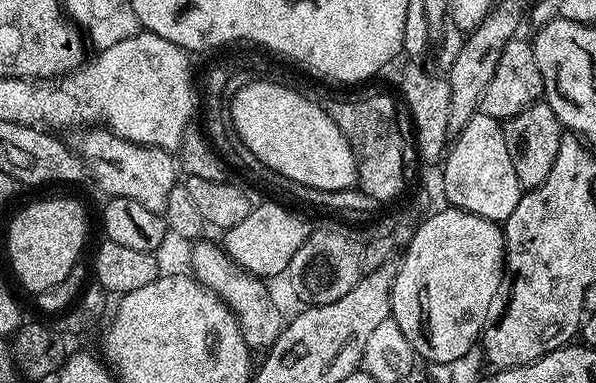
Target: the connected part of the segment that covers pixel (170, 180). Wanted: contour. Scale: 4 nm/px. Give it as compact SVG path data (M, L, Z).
M89 126L75 143L75 151L85 163L88 175L106 193L106 197L122 196L147 206L147 210L164 213L167 198L179 182L179 165L172 155L162 148L148 148L125 140L104 126Z

